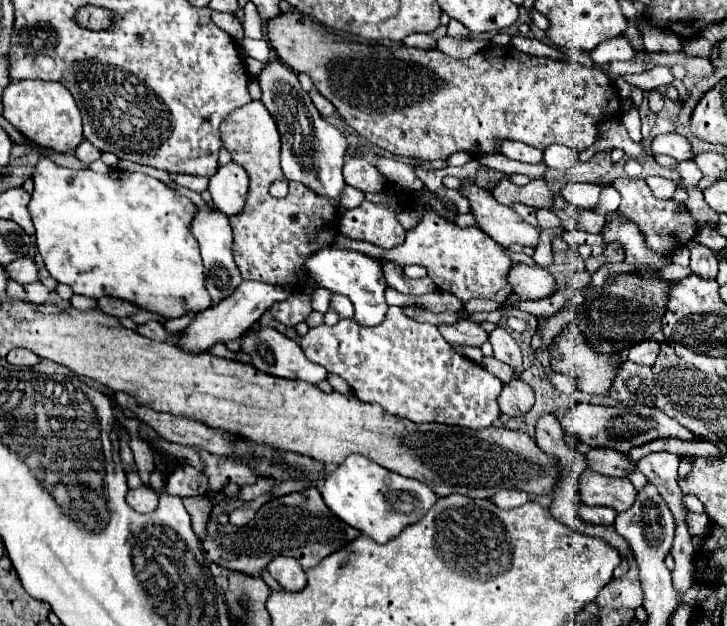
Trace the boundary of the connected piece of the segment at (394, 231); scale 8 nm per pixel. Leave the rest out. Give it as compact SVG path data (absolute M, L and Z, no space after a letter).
M364 201L360 207L342 215L340 233L346 239L368 241L382 249L392 249L404 241L406 231L396 219L396 211L388 205L374 205Z

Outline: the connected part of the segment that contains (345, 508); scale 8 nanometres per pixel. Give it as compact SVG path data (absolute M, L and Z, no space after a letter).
M362 455L346 457L346 461L340 463L330 477L326 477L320 493L332 513L336 513L350 527L372 537L376 543L388 543L398 537L404 527L420 521L438 501L432 489L422 481L396 475Z

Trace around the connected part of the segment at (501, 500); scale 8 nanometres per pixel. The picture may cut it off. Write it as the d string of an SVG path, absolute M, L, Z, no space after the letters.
M508 489L508 491L498 491L494 497L490 497L496 507L500 509L510 509L510 507L520 507L524 505L530 497L524 491L516 491L516 489Z

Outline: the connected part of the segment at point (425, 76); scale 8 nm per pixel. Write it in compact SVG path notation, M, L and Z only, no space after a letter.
M290 11L290 13L280 13L278 17L270 19L266 23L266 39L270 43L270 47L278 53L278 57L288 65L292 67L294 73L306 73L314 87L340 111L342 119L352 127L356 129L362 137L366 137L370 143L394 153L394 155L400 155L400 157L414 157L414 159L422 159L422 161L446 161L452 153L456 151L468 151L470 155L478 155L478 153L494 153L498 151L496 149L496 143L500 139L514 139L514 141L522 141L522 143L528 143L532 147L538 147L538 149L546 149L548 145L554 145L554 143L560 143L560 145L566 145L570 147L576 155L582 153L584 149L588 149L594 141L596 141L596 135L598 135L598 129L596 129L596 123L606 115L606 117L614 117L618 119L620 117L620 97L616 93L616 87L610 83L610 79L598 71L598 69L588 69L580 63L570 63L570 61L554 61L554 59L544 59L544 57L534 57L534 55L526 55L526 53L520 53L518 49L514 49L512 45L506 45L506 47L490 47L486 51L480 51L468 59L452 59L448 57L446 53L438 51L438 49L432 49L432 51L424 51L424 49L414 49L414 47L382 47L382 45L362 45L362 43L352 43L352 41L344 41L342 37L334 35L334 33L328 33L324 27L320 27L318 23L310 21L308 17L304 17L302 13L298 11Z

